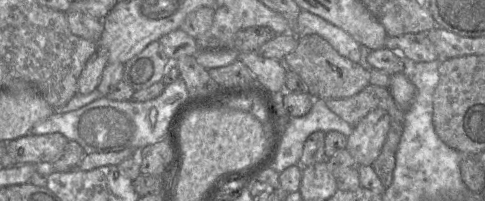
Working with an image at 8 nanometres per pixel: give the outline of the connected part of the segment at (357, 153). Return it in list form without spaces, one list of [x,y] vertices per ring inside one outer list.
[[[374,109],[361,119],[348,136],[346,149],[357,166],[371,166],[379,156],[390,129],[390,117],[384,109]]]

